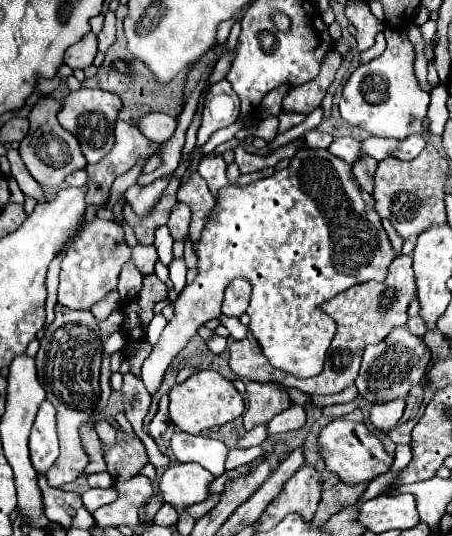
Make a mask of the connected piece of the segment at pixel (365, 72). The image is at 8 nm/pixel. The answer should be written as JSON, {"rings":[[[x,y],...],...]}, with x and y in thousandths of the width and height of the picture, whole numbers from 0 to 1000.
{"rings":[[[852,52],[856,90],[830,112],[799,119],[759,164],[759,179],[750,190],[754,216],[772,231],[790,231],[794,239],[830,250],[892,261],[909,250],[936,246],[936,220],[949,198],[949,175],[927,160],[927,149],[914,134],[918,93],[900,71],[900,60],[887,52]]]}

